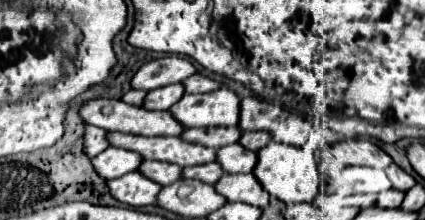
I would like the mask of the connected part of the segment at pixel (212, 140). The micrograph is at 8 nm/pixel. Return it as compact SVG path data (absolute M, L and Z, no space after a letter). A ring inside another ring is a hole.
M216 126L216 128L206 128L206 130L188 128L182 134L182 138L186 138L188 142L198 142L202 146L214 146L214 148L234 144L240 140L240 136L242 136L240 126Z

